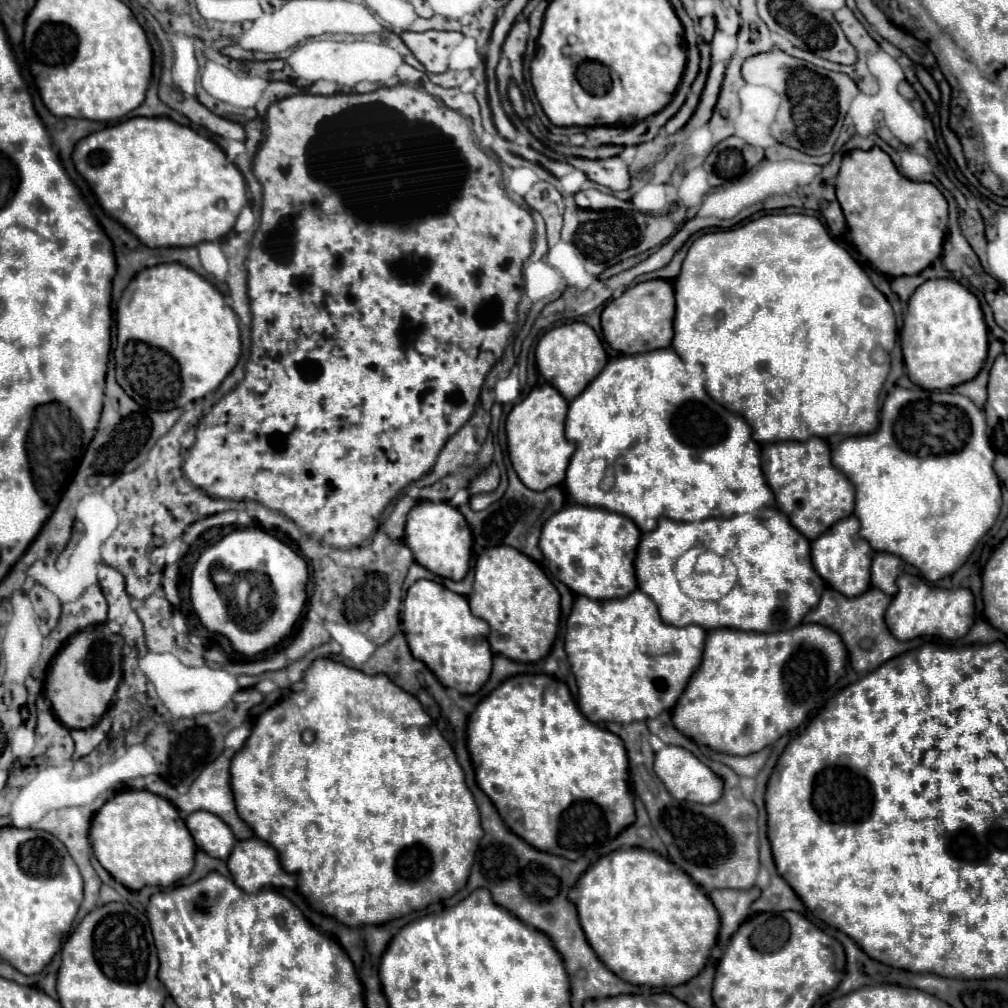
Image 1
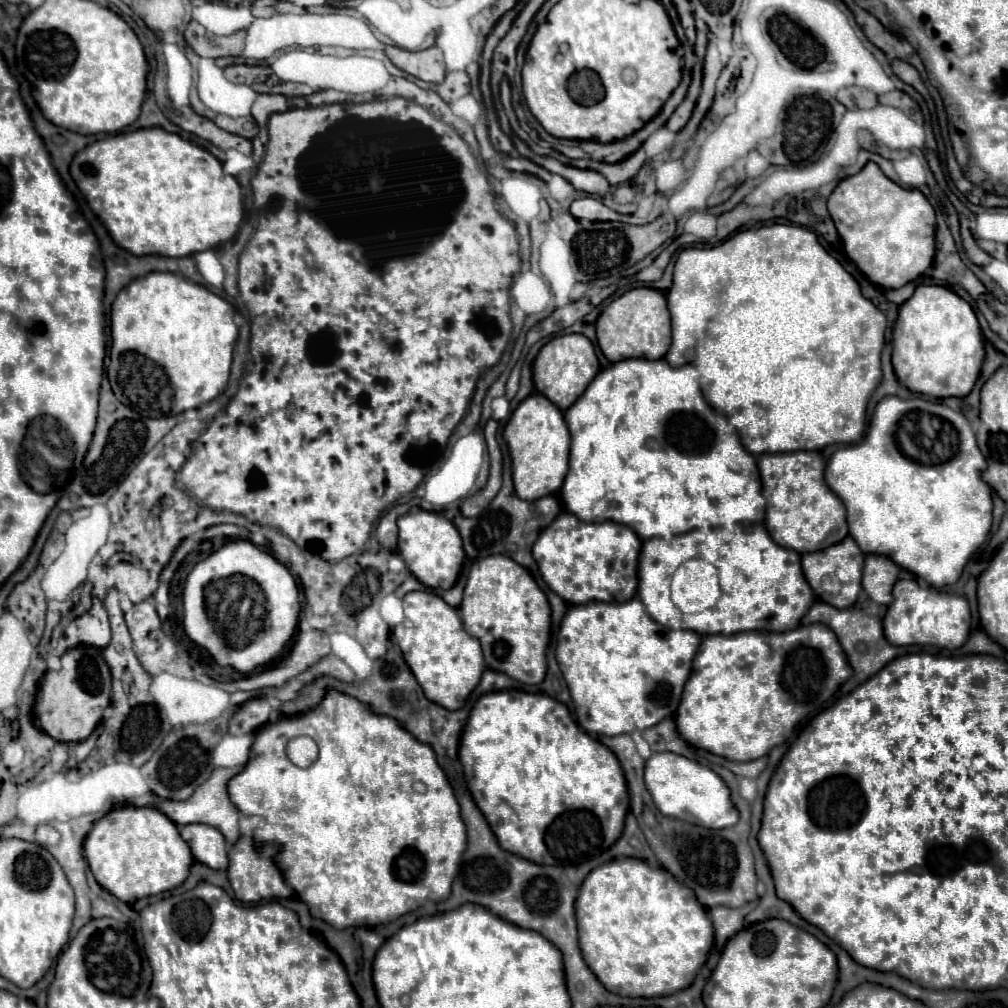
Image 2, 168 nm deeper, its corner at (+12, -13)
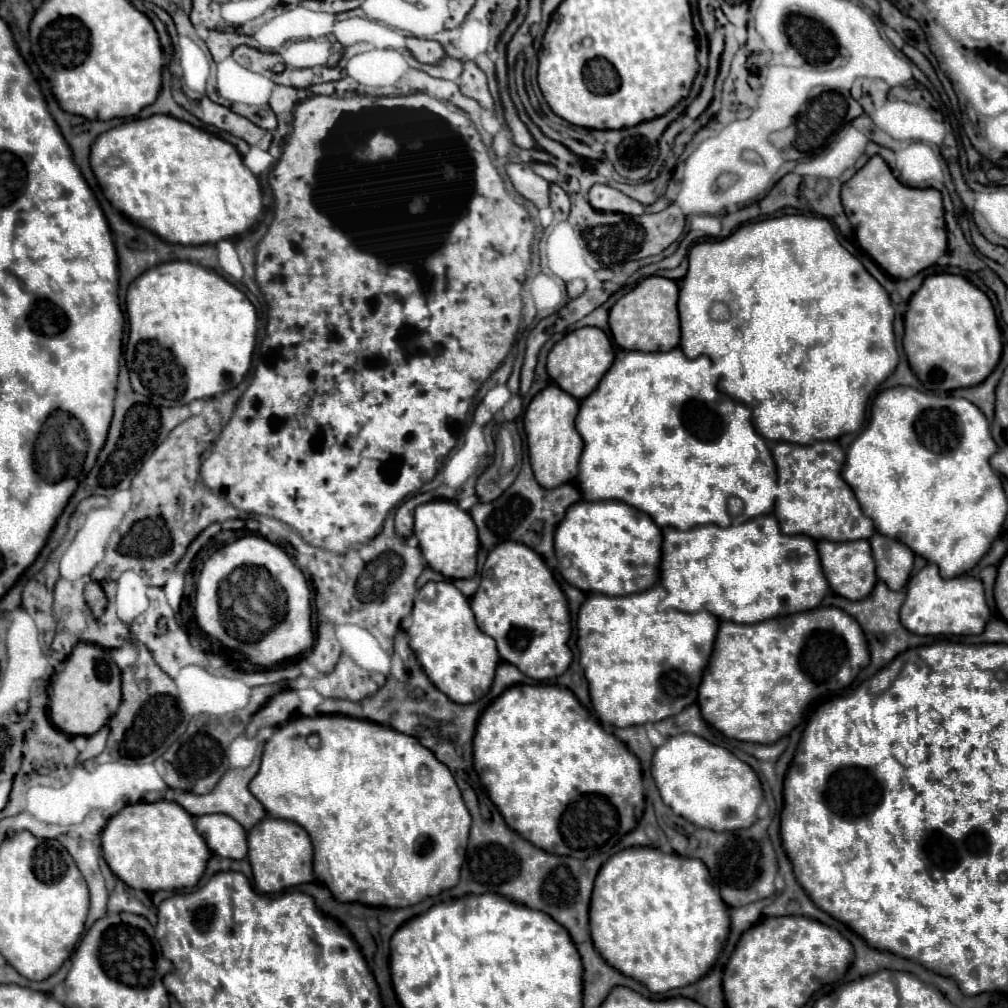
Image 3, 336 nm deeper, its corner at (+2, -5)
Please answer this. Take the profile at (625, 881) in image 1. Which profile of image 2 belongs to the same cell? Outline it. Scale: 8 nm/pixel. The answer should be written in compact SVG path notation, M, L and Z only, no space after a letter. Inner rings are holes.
M620 858L594 868L584 878L574 908L584 962L602 986L618 996L652 998L688 988L698 968L706 962L714 942L712 922L694 892L674 880L672 874L650 868L646 862L636 858Z

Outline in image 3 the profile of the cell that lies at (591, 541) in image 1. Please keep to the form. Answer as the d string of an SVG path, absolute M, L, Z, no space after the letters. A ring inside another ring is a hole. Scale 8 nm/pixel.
M580 500L566 512L554 536L558 570L566 582L584 590L610 596L650 590L660 578L662 530L644 512L618 502Z

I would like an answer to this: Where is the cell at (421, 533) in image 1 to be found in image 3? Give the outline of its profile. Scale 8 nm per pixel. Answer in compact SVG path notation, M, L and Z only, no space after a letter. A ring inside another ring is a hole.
M432 500L420 504L414 514L414 534L420 540L420 550L426 562L446 578L474 578L476 554L478 554L478 532L468 512L460 510L452 500Z

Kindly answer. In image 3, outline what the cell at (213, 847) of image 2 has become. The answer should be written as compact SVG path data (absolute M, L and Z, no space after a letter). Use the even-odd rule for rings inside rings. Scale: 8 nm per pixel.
M208 814L196 818L196 830L210 850L222 858L242 860L248 854L246 830L226 814Z

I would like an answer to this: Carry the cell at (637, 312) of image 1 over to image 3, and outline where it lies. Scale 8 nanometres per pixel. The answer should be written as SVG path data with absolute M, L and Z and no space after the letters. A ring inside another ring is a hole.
M662 276L642 280L634 290L624 294L610 310L610 332L614 342L628 351L666 352L680 344L678 320L678 284Z

